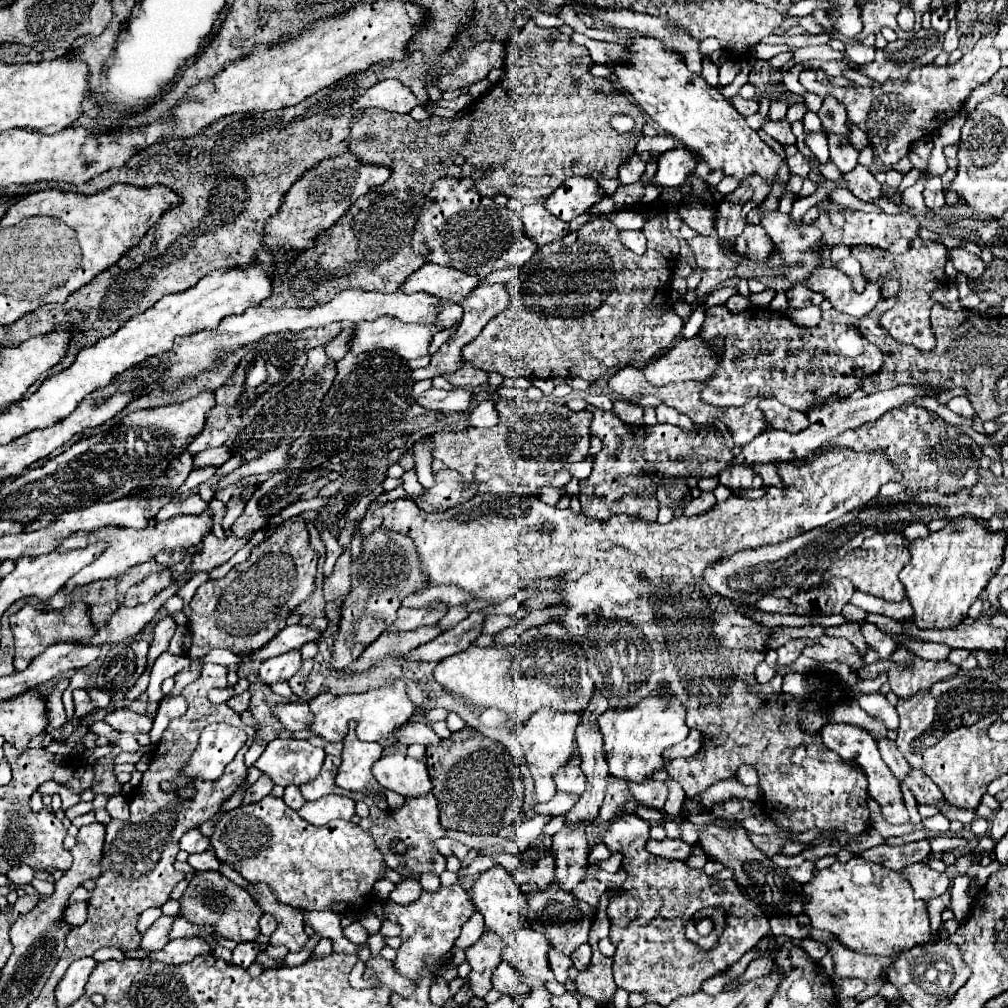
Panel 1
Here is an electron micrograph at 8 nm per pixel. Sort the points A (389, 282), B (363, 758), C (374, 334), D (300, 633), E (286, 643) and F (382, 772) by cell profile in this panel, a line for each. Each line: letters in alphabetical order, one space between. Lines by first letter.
A
B
C
D E
F

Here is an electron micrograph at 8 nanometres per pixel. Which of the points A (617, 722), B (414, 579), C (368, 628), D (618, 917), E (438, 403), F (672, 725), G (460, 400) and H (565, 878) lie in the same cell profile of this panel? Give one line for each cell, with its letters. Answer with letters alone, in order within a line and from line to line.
A F
B C
D
E G
H

